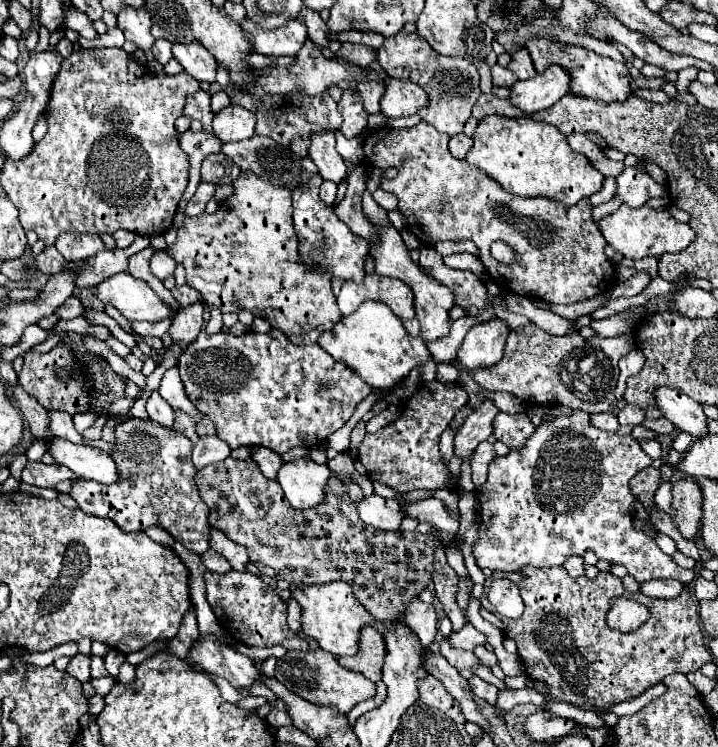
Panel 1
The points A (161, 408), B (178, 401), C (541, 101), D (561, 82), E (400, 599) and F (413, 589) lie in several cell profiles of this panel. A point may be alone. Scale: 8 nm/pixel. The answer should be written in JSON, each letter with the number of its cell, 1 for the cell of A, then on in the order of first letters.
{"A":1,"B":2,"C":3,"D":3,"E":4,"F":4}

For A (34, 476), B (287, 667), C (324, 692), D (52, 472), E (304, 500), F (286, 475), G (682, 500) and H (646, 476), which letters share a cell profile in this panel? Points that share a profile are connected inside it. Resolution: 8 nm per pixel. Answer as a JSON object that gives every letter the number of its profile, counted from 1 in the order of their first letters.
{"A":1,"B":2,"C":2,"D":1,"E":3,"F":3,"G":4,"H":5}

